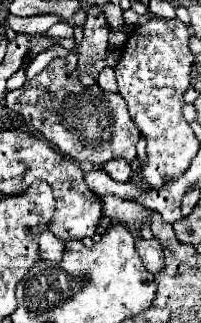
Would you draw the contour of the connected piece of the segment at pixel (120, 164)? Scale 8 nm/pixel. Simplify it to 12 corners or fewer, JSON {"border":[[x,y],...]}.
{"border":[[116,157],[106,163],[106,173],[114,181],[130,181],[132,167]]}

